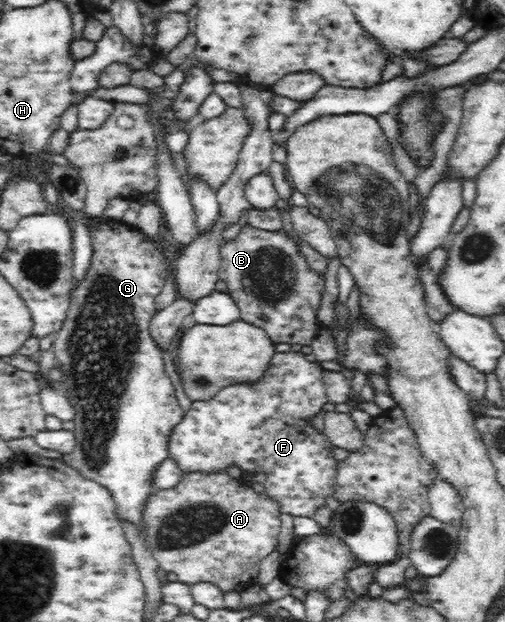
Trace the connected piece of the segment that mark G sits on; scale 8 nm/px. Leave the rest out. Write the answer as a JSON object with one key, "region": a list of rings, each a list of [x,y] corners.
{"region":[[[110,221],[106,223],[100,223],[96,227],[96,229],[89,229],[88,234],[91,237],[93,245],[93,256],[91,264],[88,267],[88,271],[86,271],[86,279],[82,279],[82,281],[78,282],[78,287],[75,287],[71,292],[71,301],[70,303],[70,309],[68,309],[68,314],[65,317],[64,321],[64,327],[58,331],[58,335],[56,335],[56,339],[54,339],[54,345],[52,345],[52,351],[56,353],[56,359],[60,361],[60,365],[62,365],[62,373],[66,375],[64,377],[64,381],[68,383],[68,387],[70,389],[67,389],[65,396],[69,399],[70,405],[72,408],[74,408],[75,417],[73,419],[74,423],[76,424],[76,427],[73,431],[74,436],[76,437],[76,447],[67,454],[64,454],[61,458],[68,464],[68,466],[76,469],[80,475],[94,480],[96,483],[99,483],[100,485],[104,485],[104,487],[108,488],[108,491],[112,492],[114,501],[116,502],[116,509],[117,509],[117,517],[122,521],[125,521],[126,523],[133,523],[134,525],[137,525],[138,527],[142,528],[142,534],[143,534],[143,525],[142,525],[142,511],[144,511],[144,503],[148,501],[148,497],[153,494],[156,489],[152,488],[152,475],[154,475],[155,469],[160,465],[161,462],[163,462],[166,458],[168,458],[168,440],[170,437],[170,434],[172,434],[172,429],[174,426],[179,425],[180,421],[184,419],[185,412],[180,408],[180,405],[178,405],[178,399],[174,399],[176,395],[174,395],[174,385],[172,384],[172,381],[170,381],[170,377],[166,375],[166,369],[164,369],[164,359],[162,357],[163,353],[158,345],[155,344],[154,337],[152,337],[152,331],[151,331],[151,323],[152,323],[152,317],[154,316],[154,313],[156,313],[156,309],[154,309],[154,297],[156,295],[160,295],[162,291],[162,287],[164,287],[164,283],[166,283],[166,277],[168,277],[168,272],[165,271],[165,268],[168,266],[168,263],[165,262],[165,257],[161,253],[161,251],[158,251],[158,249],[155,249],[154,246],[152,246],[152,240],[151,237],[144,235],[140,230],[138,230],[135,227],[125,225],[124,223],[120,223],[118,221]]]}

